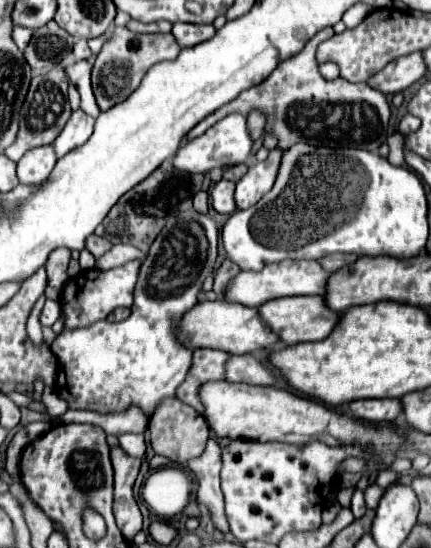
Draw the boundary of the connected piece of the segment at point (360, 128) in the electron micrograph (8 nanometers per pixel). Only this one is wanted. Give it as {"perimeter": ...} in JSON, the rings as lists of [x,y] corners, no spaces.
{"perimeter":[[[325,28],[319,34],[315,34],[299,54],[281,62],[263,84],[245,90],[233,102],[209,114],[187,134],[187,138],[201,136],[207,128],[211,128],[215,122],[219,122],[231,112],[239,112],[247,116],[251,110],[259,110],[267,118],[265,134],[273,134],[279,140],[281,150],[289,150],[293,144],[305,142],[311,146],[361,148],[361,150],[377,152],[379,146],[387,140],[389,116],[391,116],[389,102],[385,94],[373,90],[367,84],[351,84],[343,78],[327,82],[319,74],[315,50],[323,40],[331,38],[333,34],[335,34],[333,28]]]}

